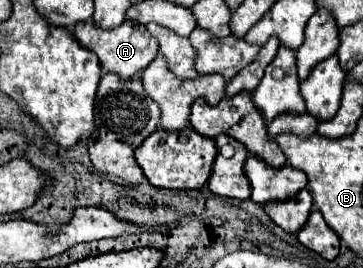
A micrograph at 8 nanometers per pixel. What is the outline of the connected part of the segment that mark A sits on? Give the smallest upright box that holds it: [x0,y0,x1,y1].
[73,20,159,80]

